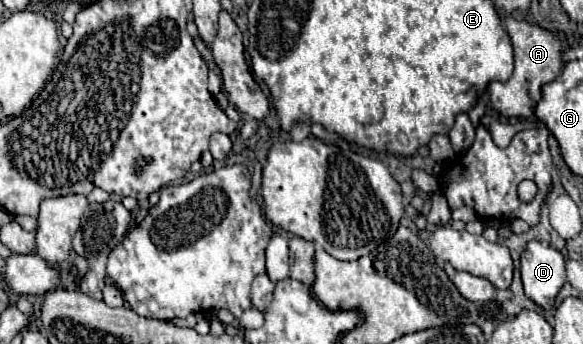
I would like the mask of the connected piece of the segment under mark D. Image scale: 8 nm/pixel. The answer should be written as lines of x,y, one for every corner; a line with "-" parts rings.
537,245
537,249
523,251
521,255
521,279
525,295
541,305
545,311
553,309
555,297
565,285
565,259
549,247

